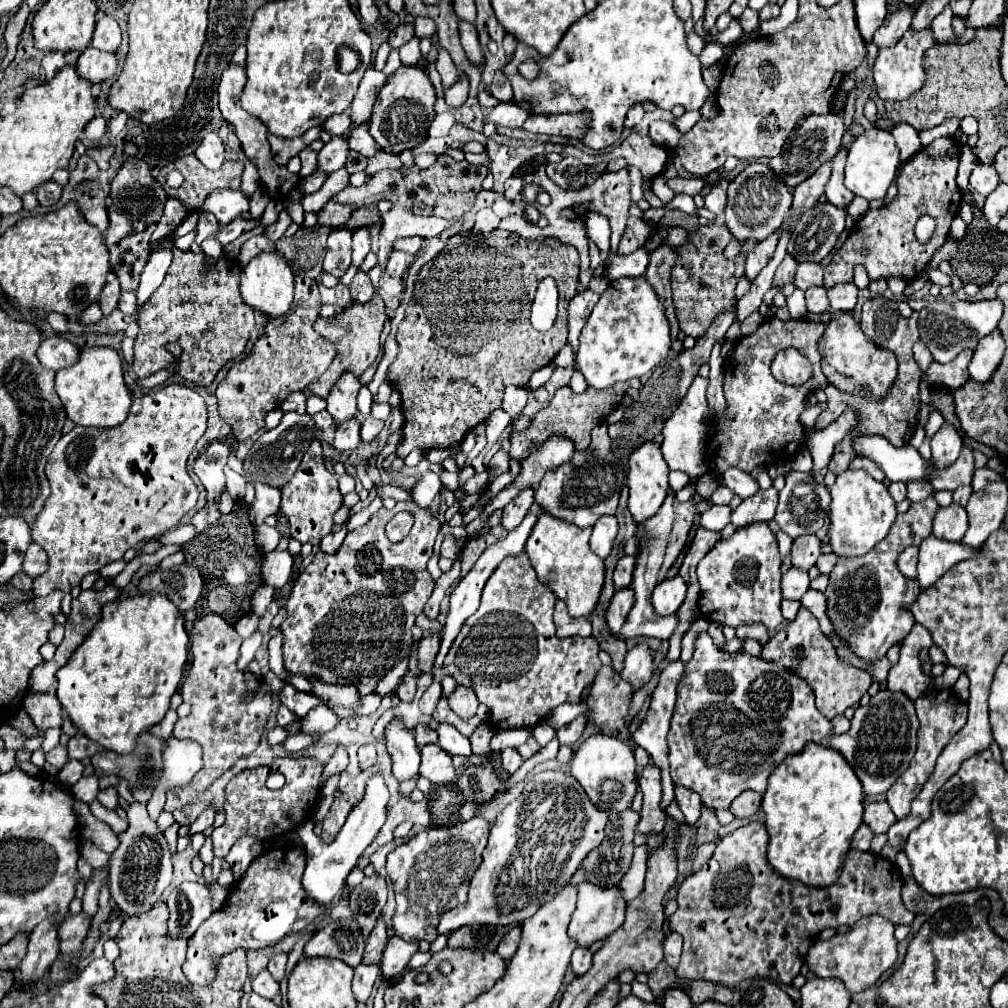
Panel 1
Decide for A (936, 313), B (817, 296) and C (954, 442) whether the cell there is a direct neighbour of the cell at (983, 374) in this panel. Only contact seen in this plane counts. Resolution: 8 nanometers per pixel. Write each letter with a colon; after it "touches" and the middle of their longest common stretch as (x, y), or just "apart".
A: touches (984, 336)
B: apart
C: apart

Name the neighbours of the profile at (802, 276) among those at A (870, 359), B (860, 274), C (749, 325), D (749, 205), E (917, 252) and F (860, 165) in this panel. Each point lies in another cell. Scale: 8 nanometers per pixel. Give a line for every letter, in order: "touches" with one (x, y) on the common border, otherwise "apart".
A: apart
B: apart
C: apart
D: apart
E: touches (822, 277)
F: apart

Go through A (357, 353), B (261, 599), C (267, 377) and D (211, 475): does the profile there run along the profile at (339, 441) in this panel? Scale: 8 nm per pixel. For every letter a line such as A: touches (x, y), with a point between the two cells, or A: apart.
A: apart
B: apart
C: apart
D: apart

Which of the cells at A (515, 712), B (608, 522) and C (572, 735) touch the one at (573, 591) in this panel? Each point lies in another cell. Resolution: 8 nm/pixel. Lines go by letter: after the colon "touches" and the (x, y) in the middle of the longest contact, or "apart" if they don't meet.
A: touches (537, 576)
B: touches (590, 548)
C: apart

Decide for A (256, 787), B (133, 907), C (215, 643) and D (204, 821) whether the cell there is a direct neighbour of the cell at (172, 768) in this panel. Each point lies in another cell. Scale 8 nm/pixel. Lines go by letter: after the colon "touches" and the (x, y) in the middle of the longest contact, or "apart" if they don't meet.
A: apart
B: touches (149, 813)
C: touches (195, 773)
D: apart

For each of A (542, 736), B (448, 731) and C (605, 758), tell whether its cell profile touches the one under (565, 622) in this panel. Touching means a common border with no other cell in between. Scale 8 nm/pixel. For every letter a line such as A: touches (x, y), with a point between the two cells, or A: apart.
A: apart
B: apart
C: apart

